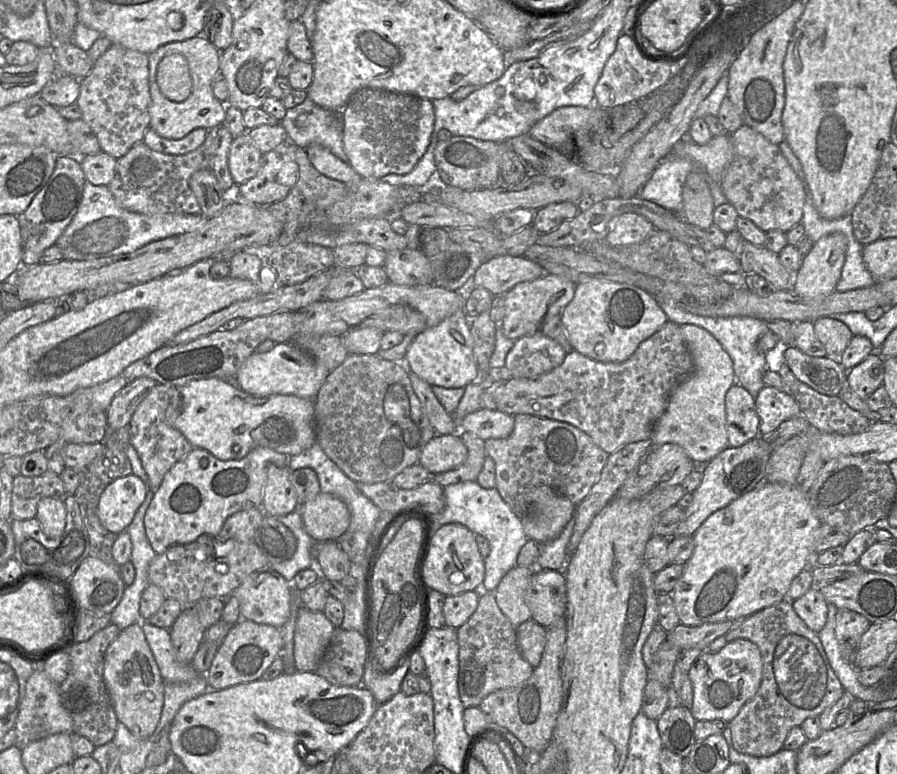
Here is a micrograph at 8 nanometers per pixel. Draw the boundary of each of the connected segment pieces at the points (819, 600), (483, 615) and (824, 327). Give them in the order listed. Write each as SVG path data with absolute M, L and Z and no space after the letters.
M810 588L800 598L793 600L792 605L810 630L818 634L823 629L828 616L828 603L819 590Z
M480 591L476 611L456 631L459 646L458 689L465 708L479 707L490 693L516 687L533 674L534 667L522 657L519 651L516 627L500 610L493 592Z
M830 316L820 317L812 323L815 336L826 350L826 357L840 364L841 355L853 337L850 329Z

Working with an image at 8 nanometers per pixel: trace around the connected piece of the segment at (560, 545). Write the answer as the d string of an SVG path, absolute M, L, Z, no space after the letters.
M576 508L573 517L555 538L539 543L539 555L535 566L540 570L562 571L565 574L567 545L576 523Z

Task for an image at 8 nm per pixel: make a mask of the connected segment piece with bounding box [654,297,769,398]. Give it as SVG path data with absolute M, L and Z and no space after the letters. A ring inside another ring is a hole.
M654 297L659 307L666 314L669 321L678 325L691 324L708 331L727 352L733 363L733 373L736 382L745 388L752 397L756 397L764 386L763 374L766 368L765 352L759 348L759 338L768 331L767 324L754 317L703 317L686 312L668 302L663 297Z

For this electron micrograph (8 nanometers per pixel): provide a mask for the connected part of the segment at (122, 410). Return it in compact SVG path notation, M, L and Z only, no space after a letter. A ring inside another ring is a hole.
M140 377L120 390L106 410L107 425L110 431L127 426L138 405L156 385L154 379Z

